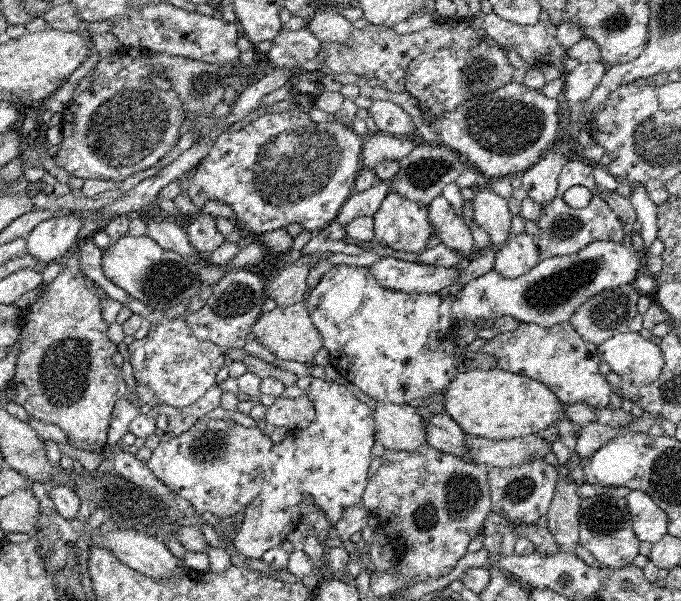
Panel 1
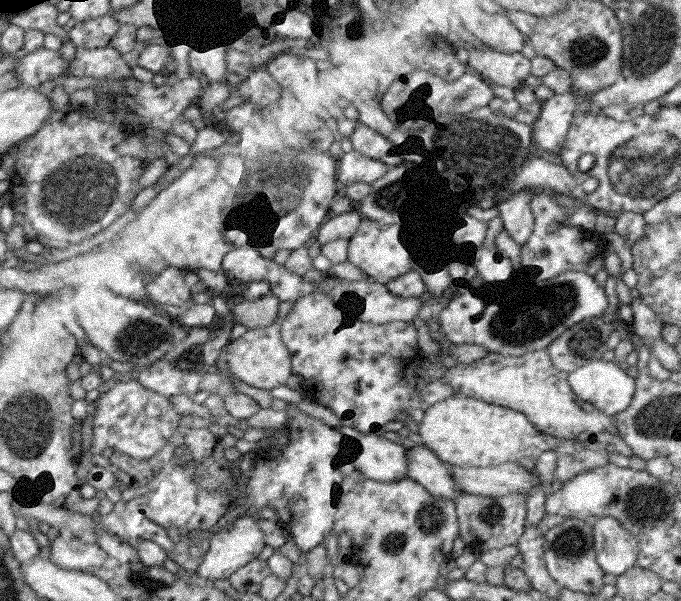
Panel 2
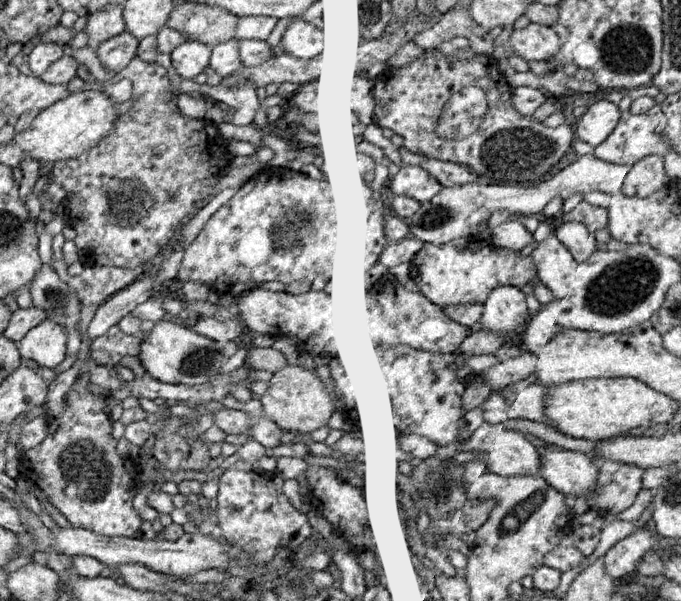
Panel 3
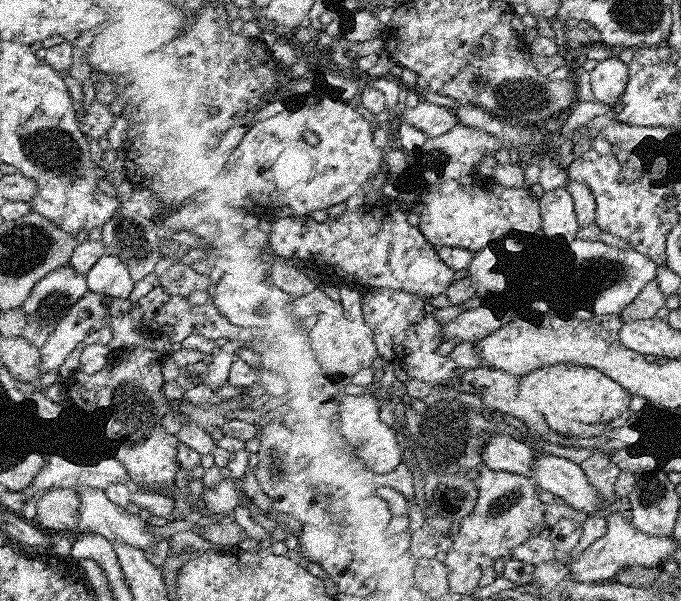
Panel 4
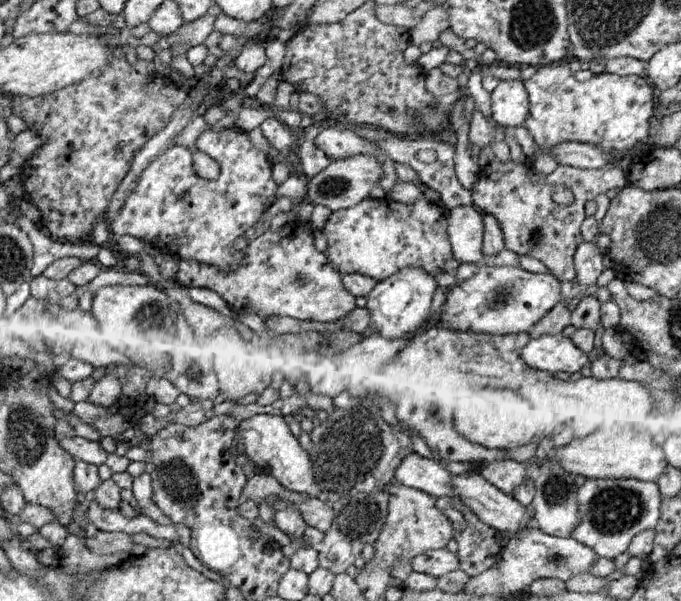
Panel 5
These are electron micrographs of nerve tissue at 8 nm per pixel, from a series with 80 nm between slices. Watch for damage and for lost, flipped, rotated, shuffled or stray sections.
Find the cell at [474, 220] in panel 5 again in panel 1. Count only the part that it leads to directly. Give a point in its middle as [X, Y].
[521, 253]

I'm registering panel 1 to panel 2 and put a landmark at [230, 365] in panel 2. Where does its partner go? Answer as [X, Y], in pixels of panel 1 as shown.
[258, 343]

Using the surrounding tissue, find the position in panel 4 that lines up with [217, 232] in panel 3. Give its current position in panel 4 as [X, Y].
[252, 151]

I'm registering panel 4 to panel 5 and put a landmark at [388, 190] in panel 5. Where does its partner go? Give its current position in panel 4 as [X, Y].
[485, 166]

